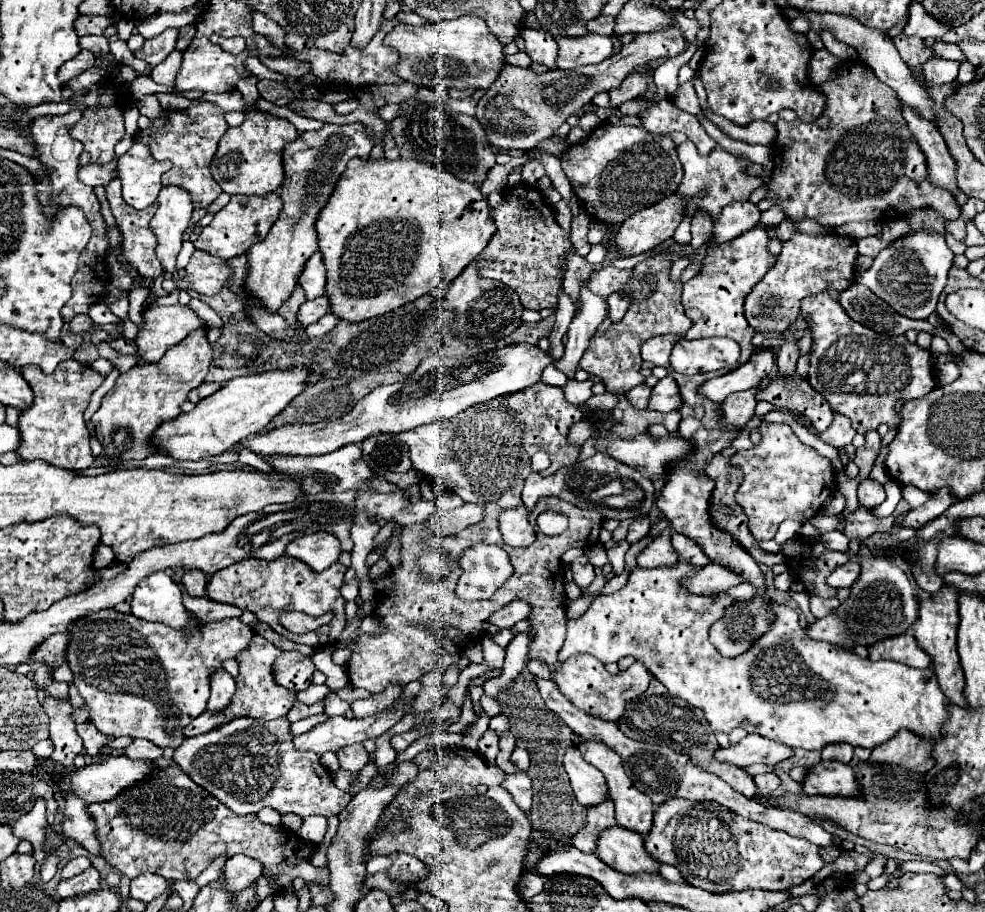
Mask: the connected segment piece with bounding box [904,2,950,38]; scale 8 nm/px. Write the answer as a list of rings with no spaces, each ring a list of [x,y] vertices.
[[[912,4],[910,6],[910,16],[908,24],[904,28],[904,34],[920,36],[920,38],[942,38],[950,28],[940,24],[936,18],[932,18],[922,4]]]

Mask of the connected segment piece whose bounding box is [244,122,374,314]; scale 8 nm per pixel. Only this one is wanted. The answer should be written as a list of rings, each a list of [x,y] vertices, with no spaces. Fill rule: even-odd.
[[[360,122],[348,126],[324,124],[320,130],[304,132],[294,142],[284,146],[284,184],[278,190],[282,198],[282,210],[278,220],[272,224],[268,236],[248,250],[248,274],[244,290],[250,298],[258,300],[268,312],[276,312],[292,294],[300,272],[304,270],[310,256],[318,250],[318,238],[314,232],[318,210],[328,202],[340,174],[346,170],[350,158],[370,158],[374,142]]]

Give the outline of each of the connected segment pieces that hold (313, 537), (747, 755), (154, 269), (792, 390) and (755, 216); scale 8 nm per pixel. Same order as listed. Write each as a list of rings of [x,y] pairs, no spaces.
[[[316,532],[288,544],[286,554],[306,562],[314,572],[322,572],[338,562],[342,550],[336,536],[328,532]]]
[[[748,734],[740,744],[732,744],[730,748],[716,750],[716,758],[732,762],[736,766],[750,766],[750,764],[778,764],[794,756],[794,750],[788,746],[780,746],[778,742],[770,742],[758,734]]]
[[[114,180],[106,188],[108,202],[112,208],[112,214],[116,218],[116,224],[122,232],[122,256],[138,270],[144,278],[158,278],[164,270],[160,262],[156,262],[156,236],[148,230],[148,222],[152,214],[158,208],[158,202],[146,210],[132,210],[122,194],[120,194],[120,182]]]
[[[798,374],[788,378],[788,382],[784,382],[780,376],[774,376],[766,388],[760,388],[758,400],[766,400],[776,408],[802,412],[812,420],[816,432],[824,432],[832,424],[834,412],[828,402],[824,402],[824,398],[820,398],[820,394],[816,394],[806,380],[798,378]]]
[[[732,202],[720,212],[720,218],[714,220],[712,240],[716,244],[728,242],[728,240],[736,238],[738,234],[744,234],[744,232],[756,228],[758,220],[760,220],[760,210],[756,204]]]

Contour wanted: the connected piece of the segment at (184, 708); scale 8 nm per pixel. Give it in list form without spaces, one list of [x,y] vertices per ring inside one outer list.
[[[102,610],[68,626],[72,642],[68,644],[68,666],[74,672],[74,684],[90,708],[90,722],[106,736],[146,738],[160,748],[178,748],[184,742],[182,730],[206,710],[210,698],[210,674],[222,668],[222,662],[234,658],[242,646],[248,646],[254,636],[252,628],[238,618],[200,624],[192,616],[192,626],[186,632],[176,632],[158,622],[140,622],[132,614]]]

